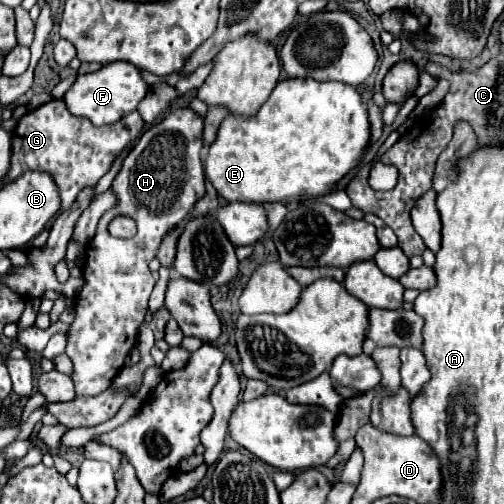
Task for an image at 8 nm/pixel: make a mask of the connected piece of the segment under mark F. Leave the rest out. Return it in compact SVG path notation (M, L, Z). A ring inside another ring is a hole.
M113 61L109 65L103 65L95 73L79 75L63 99L73 115L87 117L93 125L109 125L135 111L139 101L147 95L147 91L149 85L143 81L139 67L127 61Z

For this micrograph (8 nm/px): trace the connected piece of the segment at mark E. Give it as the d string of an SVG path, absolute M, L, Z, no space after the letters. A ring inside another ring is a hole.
M285 79L281 81L275 91L269 95L269 99L263 103L263 107L259 107L259 115L255 115L255 119L231 119L225 117L223 123L219 125L217 137L215 141L209 145L207 149L207 157L205 157L205 177L209 179L209 183L215 187L215 191L225 199L225 201L255 201L255 203L267 203L267 201L285 201L291 199L295 195L327 195L331 191L331 187L335 183L339 183L363 157L365 145L369 143L369 119L367 119L367 111L361 103L359 93L345 83L339 81L327 81L327 83L319 83L315 79Z

